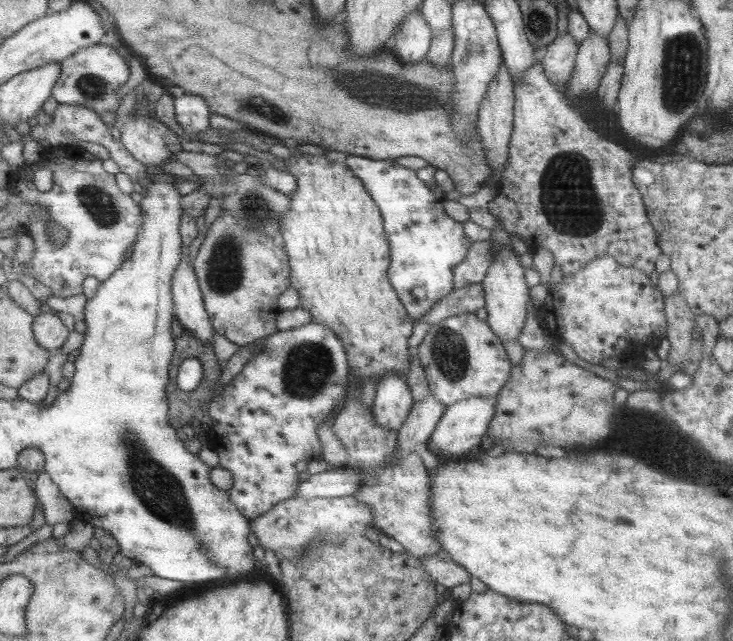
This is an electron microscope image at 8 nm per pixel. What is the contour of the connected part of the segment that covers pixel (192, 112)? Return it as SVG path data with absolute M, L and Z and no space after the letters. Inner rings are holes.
M183 95L177 99L177 117L192 134L203 134L205 130L212 128L210 116L213 110L206 98L197 95Z

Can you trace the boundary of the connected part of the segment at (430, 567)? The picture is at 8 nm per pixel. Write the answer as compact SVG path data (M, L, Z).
M438 555L422 559L426 565L426 571L447 589L452 589L462 584L470 584L471 575L461 564L453 560L442 559Z

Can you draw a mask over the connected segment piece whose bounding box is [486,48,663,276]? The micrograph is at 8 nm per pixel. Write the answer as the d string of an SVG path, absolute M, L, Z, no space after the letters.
M534 48L534 52L537 56L536 63L534 63L534 65L523 74L523 78L514 85L515 119L509 144L508 165L506 165L506 169L503 170L499 184L499 192L493 200L487 204L486 210L490 211L494 216L497 216L508 234L520 234L519 238L525 240L526 244L529 244L529 248L532 252L535 252L539 248L550 250L551 254L554 255L555 266L560 266L560 270L562 270L564 275L574 274L582 270L591 260L602 258L608 254L613 256L618 264L622 266L633 266L645 272L646 276L650 276L655 270L658 257L663 252L656 240L655 230L649 221L643 198L633 181L633 168L634 164L636 164L636 156L632 155L626 147L623 148L620 143L604 137L604 135L594 128L592 122L584 116L578 106L568 102L567 97L564 96L564 92L562 92L562 88L558 88L558 86L552 84L544 74L544 64L542 64L544 50L542 48Z

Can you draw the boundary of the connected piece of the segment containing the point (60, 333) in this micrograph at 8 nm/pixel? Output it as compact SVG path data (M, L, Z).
M52 312L40 314L36 318L35 333L38 342L53 352L60 351L72 334L70 328L64 324L64 320Z

